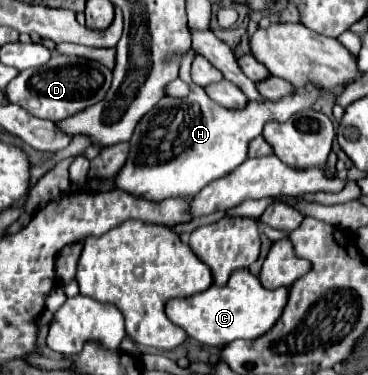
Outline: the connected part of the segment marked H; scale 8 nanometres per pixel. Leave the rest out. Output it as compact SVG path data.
M186 51L180 59L179 78L190 83L190 95L184 99L162 99L134 129L130 139L130 153L124 167L114 177L114 185L134 197L146 199L150 203L162 203L164 199L186 199L196 195L208 183L228 175L248 157L248 143L262 135L264 123L270 119L286 121L290 115L308 109L320 89L306 85L296 91L296 95L284 97L278 103L254 103L250 101L246 109L232 111L216 105L202 87L194 85L191 79L192 59L196 51Z

